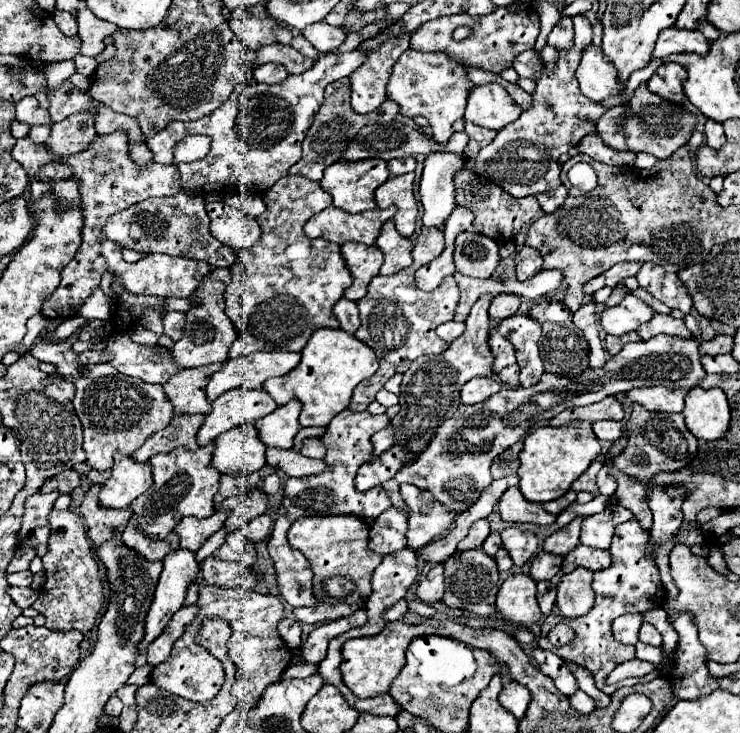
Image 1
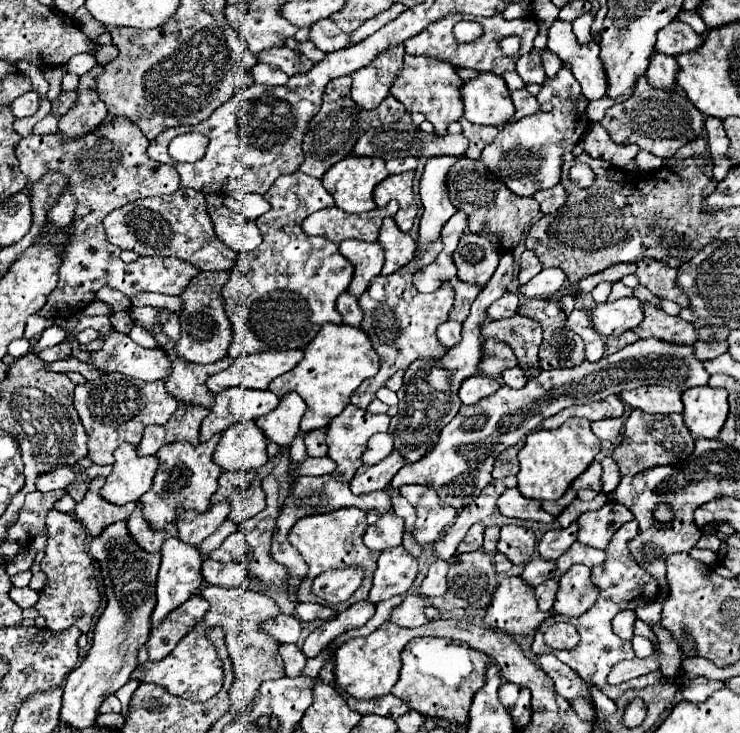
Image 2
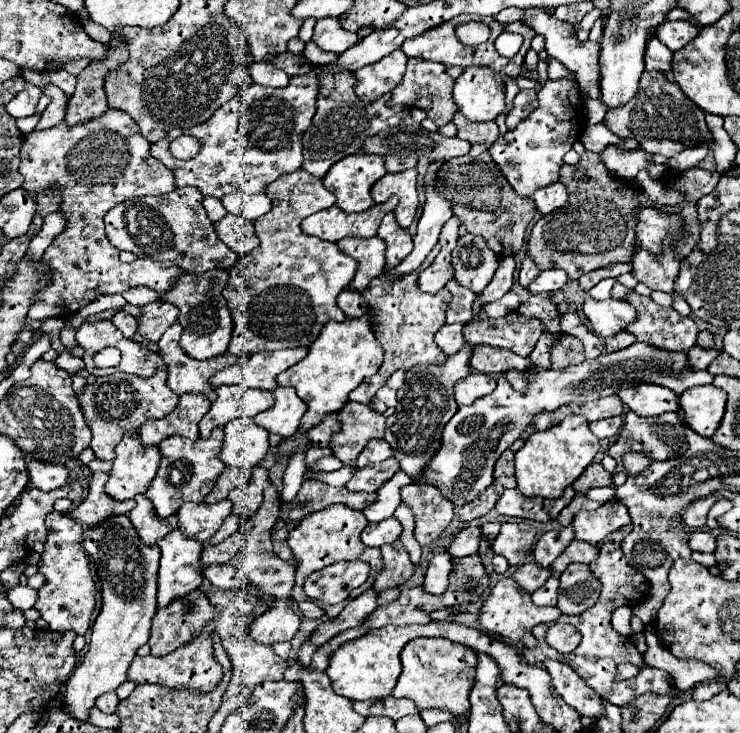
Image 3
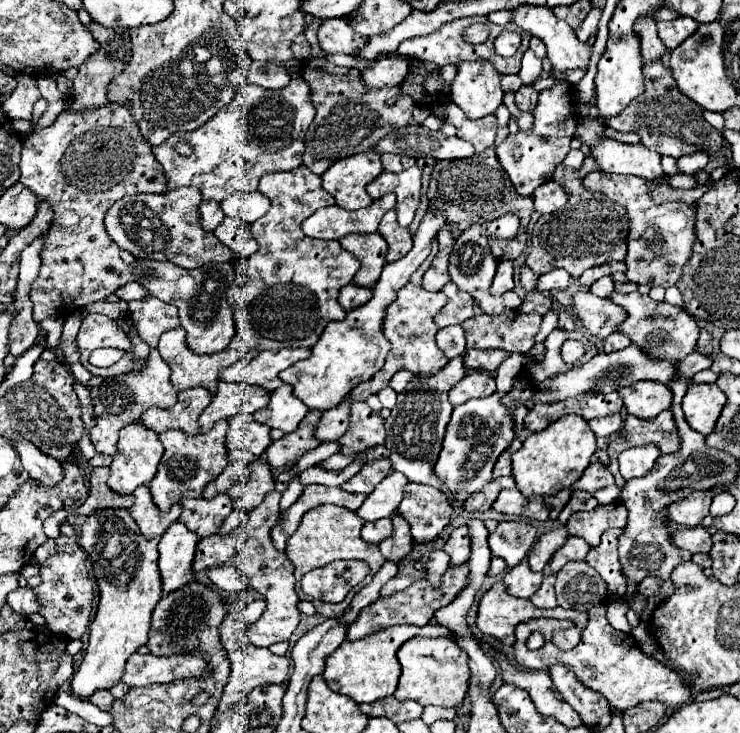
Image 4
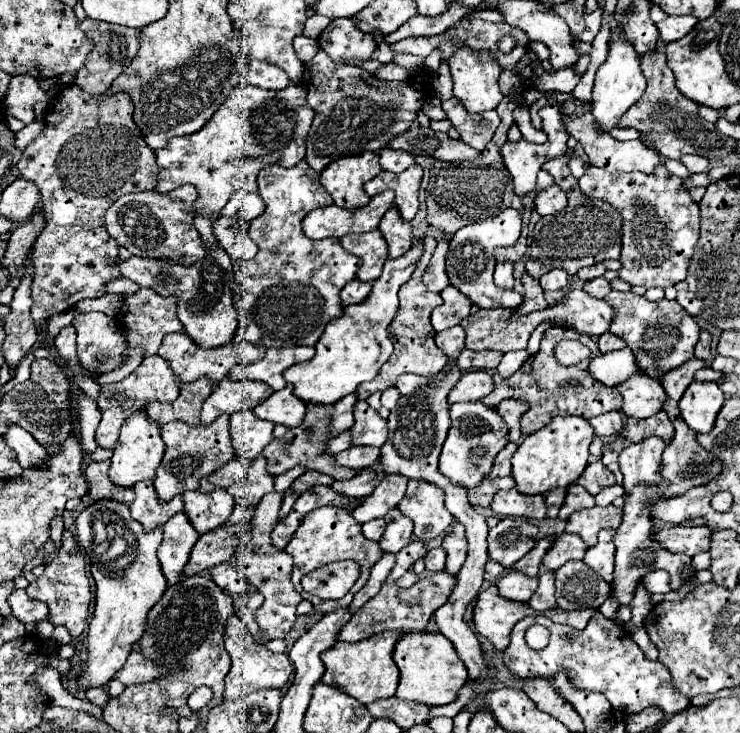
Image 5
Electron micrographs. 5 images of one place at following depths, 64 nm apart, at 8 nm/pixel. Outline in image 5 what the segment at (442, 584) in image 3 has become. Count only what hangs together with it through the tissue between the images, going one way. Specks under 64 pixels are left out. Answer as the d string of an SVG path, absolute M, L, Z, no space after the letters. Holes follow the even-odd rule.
M432 548L424 556L424 562L426 562L426 570L430 570L430 572L442 572L444 564L446 564L446 552L442 548Z

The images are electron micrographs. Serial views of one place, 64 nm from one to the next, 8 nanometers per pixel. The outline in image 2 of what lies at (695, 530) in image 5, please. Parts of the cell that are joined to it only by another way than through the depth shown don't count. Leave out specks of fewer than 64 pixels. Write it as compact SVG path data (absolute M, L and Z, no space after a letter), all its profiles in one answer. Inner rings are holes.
M702 534L702 538L696 542L696 548L706 548L712 552L718 552L720 548L720 538L714 534Z

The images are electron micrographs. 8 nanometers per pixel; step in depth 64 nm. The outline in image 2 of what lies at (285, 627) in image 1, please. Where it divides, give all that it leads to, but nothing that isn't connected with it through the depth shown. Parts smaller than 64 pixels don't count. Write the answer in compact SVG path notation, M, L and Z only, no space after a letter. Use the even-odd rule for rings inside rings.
M280 614L274 616L272 620L266 620L264 624L260 624L260 632L264 632L266 636L272 636L278 642L296 642L300 636L300 626L298 626L298 618L290 616L290 614Z

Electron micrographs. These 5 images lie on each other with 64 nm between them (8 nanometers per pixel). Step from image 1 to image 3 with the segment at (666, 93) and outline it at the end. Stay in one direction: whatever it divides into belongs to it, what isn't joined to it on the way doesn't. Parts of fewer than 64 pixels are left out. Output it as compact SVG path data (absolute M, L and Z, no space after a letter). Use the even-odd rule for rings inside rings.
M652 36L652 40L648 40L646 44L644 62L646 62L646 70L668 72L672 68L672 52L660 40L656 40L656 36Z

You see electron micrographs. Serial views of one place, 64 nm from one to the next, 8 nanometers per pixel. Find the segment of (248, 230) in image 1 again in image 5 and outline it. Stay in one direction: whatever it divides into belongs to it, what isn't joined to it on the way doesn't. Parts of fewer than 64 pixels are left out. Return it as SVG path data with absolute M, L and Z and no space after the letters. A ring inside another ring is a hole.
M220 216L216 222L212 222L212 232L234 260L250 260L258 252L254 240L248 236L248 224L244 220Z

